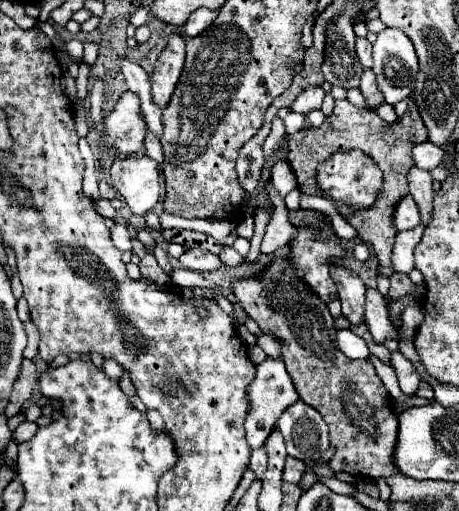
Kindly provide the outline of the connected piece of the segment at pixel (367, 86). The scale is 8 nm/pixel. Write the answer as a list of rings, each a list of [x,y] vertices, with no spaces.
[[[365,70],[365,72],[363,72],[359,90],[361,90],[361,94],[365,96],[367,106],[369,106],[371,110],[375,110],[377,104],[383,102],[383,96],[381,96],[381,92],[379,92],[379,88],[377,88],[377,82],[375,82],[375,74],[373,74],[371,70]]]

